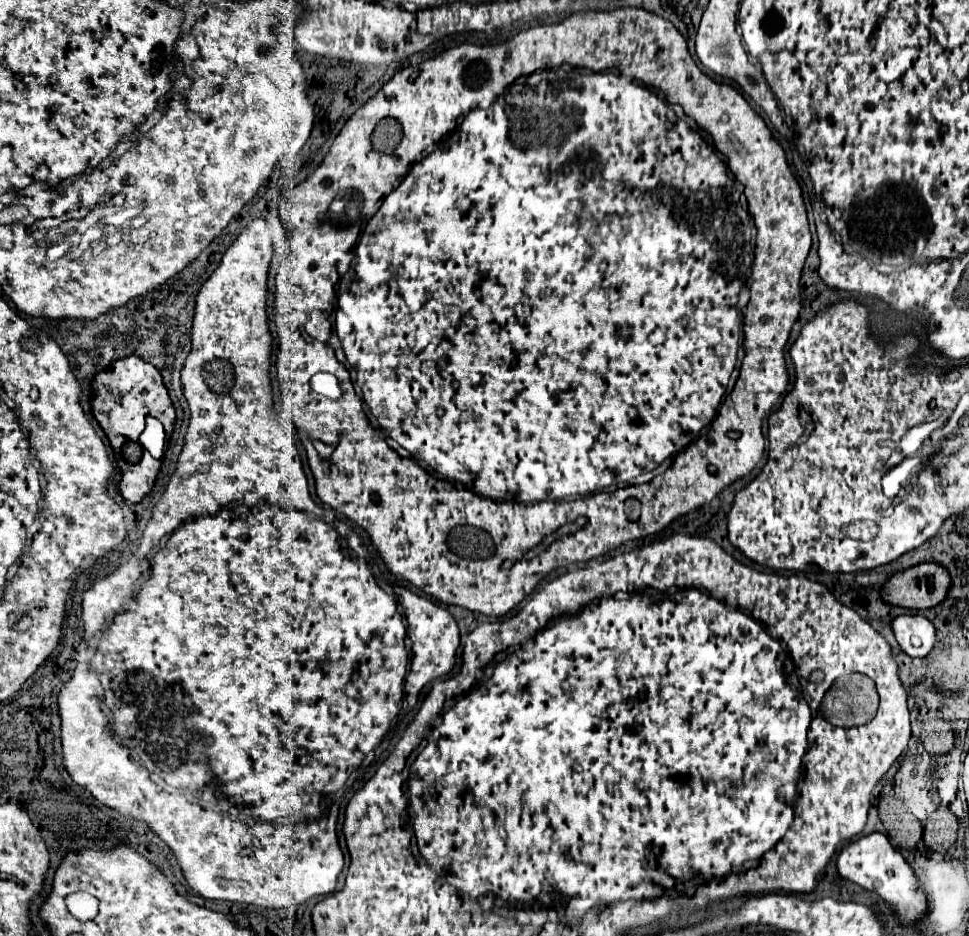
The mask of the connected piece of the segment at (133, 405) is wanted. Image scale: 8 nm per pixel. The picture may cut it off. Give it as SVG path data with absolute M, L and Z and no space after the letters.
M135 355L117 359L107 369L99 371L91 383L91 397L93 397L91 413L97 419L97 423L101 425L101 429L105 431L105 435L117 455L119 469L125 467L125 461L121 459L121 447L127 441L137 441L137 437L145 429L147 415L153 415L155 419L159 419L163 423L167 435L173 431L175 409L173 409L173 403L169 399L169 393L163 385L159 371Z

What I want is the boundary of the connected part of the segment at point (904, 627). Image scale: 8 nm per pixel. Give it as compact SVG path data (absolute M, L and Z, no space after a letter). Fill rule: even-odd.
M899 615L891 621L891 629L909 657L925 657L935 645L935 627L923 615Z

